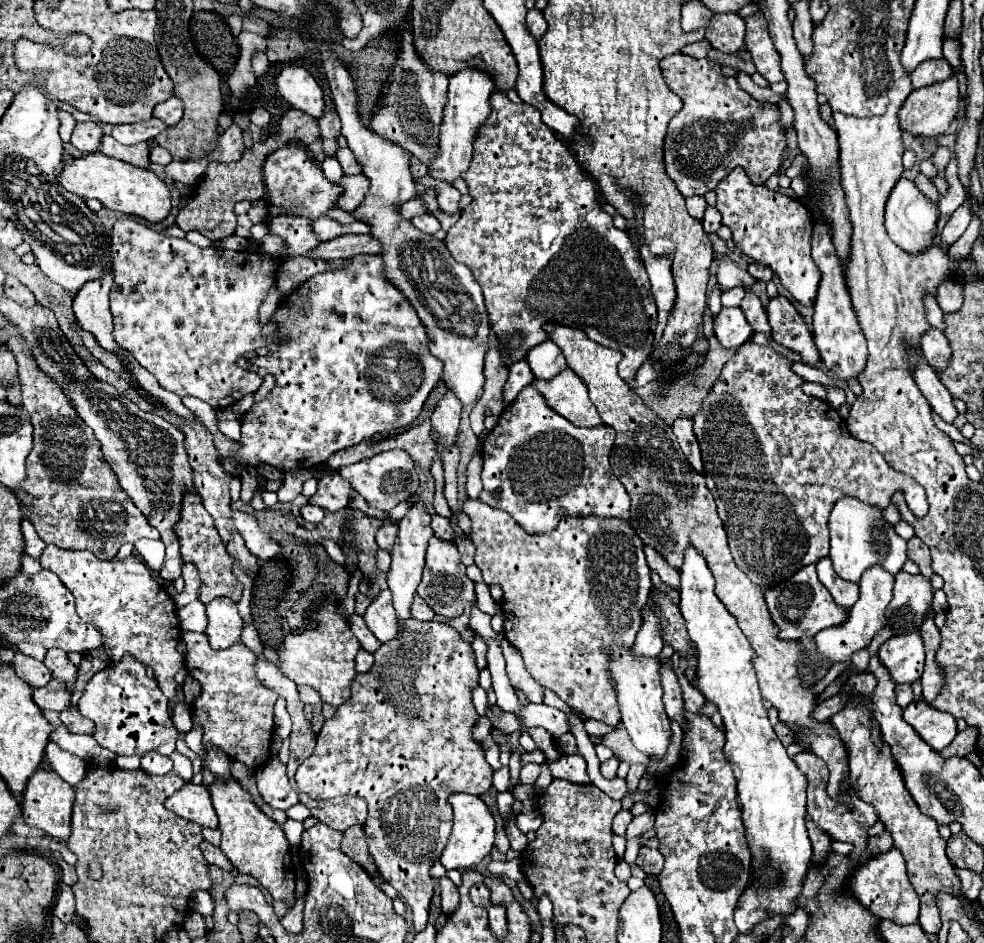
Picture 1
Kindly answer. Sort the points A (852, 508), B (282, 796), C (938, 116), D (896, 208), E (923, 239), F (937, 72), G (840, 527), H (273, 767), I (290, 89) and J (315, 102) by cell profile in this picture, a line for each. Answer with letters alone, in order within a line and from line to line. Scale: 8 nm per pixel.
A G
B H
C
D E
F
I J

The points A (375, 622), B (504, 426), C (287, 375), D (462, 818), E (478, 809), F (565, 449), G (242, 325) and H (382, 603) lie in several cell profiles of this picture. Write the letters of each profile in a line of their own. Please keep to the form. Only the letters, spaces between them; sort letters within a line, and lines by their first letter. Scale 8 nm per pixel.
A H
B F
C
D E
G

